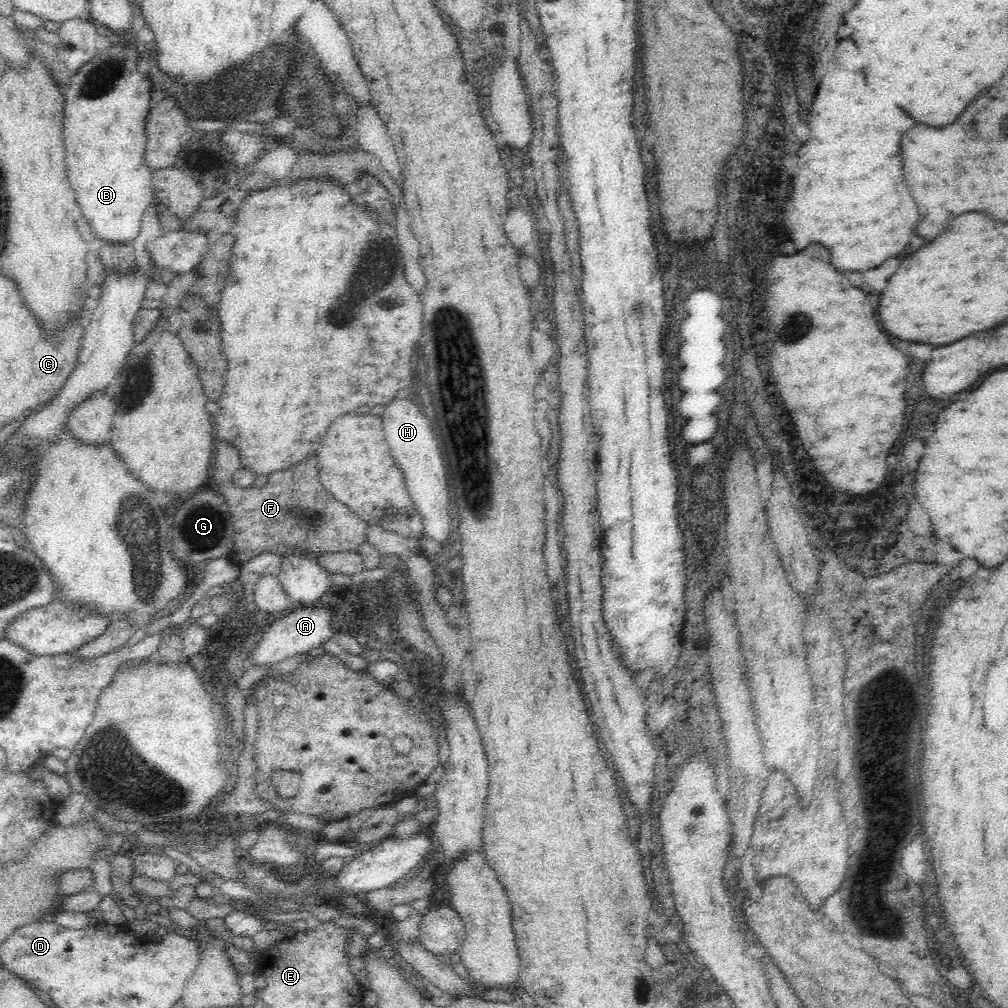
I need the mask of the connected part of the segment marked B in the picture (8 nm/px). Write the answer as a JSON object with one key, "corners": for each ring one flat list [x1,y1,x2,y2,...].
{"corners":[[126,38,102,52,69,78,65,95,64,128,65,163,68,180,76,192,82,216,88,220,94,238,100,243,122,244,134,242,141,234,141,223,147,209,156,204,152,184,152,171,144,164,146,133,144,124,150,112,151,86,148,73,138,73,141,48,134,40]]}

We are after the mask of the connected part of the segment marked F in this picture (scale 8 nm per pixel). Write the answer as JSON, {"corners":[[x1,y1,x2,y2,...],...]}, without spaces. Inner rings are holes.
{"corners":[[215,441,207,485,217,490,229,504,234,527,234,544,226,556,234,565,242,566,262,553,272,551,278,546,286,546,291,551,315,556,324,553,358,551,367,542,368,523,360,520,348,507,326,491,318,475,318,457,310,455,293,467,274,472,261,487,239,487,234,485,232,476,240,469,238,449,226,441]]}

